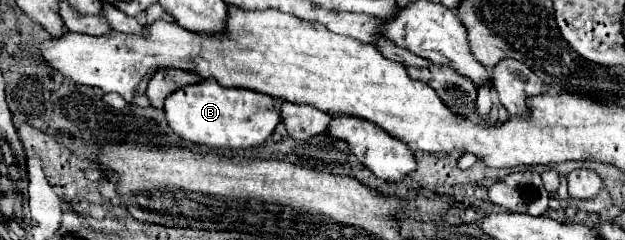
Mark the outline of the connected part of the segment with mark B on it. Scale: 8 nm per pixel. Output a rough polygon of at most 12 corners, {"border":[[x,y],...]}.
{"border":[[208,78],[164,100],[168,126],[208,148],[260,146],[272,96]]}

